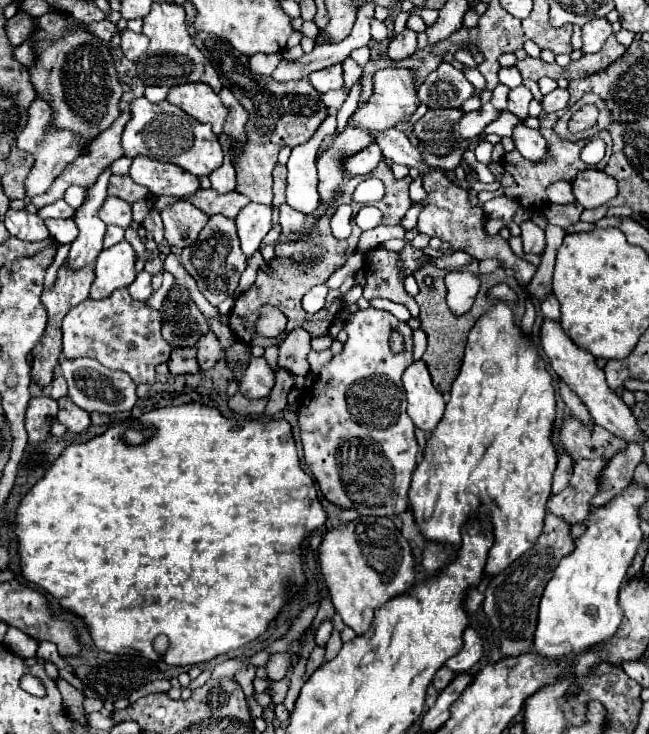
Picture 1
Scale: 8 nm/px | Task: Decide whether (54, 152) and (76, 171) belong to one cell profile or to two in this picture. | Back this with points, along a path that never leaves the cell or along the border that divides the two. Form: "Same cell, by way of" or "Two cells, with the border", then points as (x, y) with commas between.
Two cells, with the border (30, 197), (45, 194), (49, 190), (51, 183), (81, 154), (84, 148)

